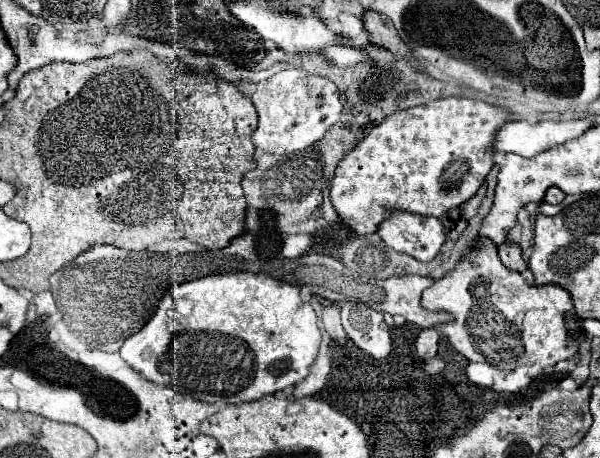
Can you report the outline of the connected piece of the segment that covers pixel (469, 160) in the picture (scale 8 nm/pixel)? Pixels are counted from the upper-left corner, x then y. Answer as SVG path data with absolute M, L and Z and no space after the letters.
M469 98L435 100L425 106L391 114L385 122L373 128L349 154L341 158L331 180L331 202L339 218L355 234L365 236L373 234L377 226L397 210L441 218L447 210L459 208L463 202L475 196L485 176L489 174L493 166L493 150L489 150L493 144L493 130L497 130L501 122L509 120L511 114L507 110Z

